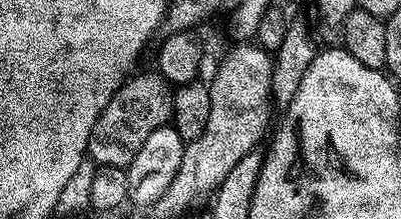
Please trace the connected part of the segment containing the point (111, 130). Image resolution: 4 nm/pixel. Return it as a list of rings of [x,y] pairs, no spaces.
[[[131,74],[122,88],[112,97],[112,101],[108,101],[96,125],[92,125],[89,158],[100,167],[104,165],[129,167],[136,153],[140,153],[140,145],[148,141],[148,136],[171,122],[174,90],[170,82],[160,74]]]

